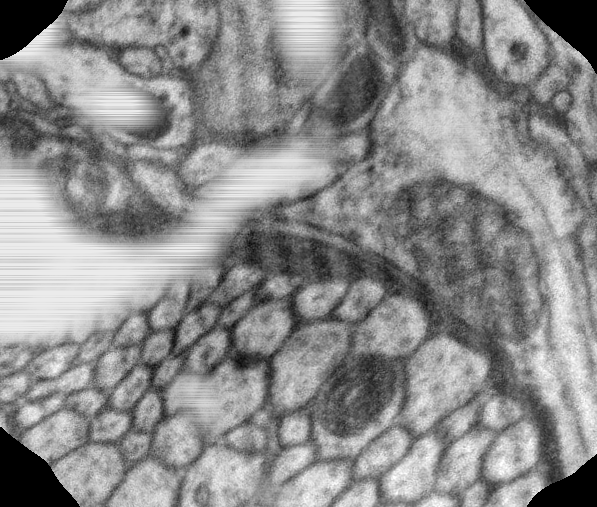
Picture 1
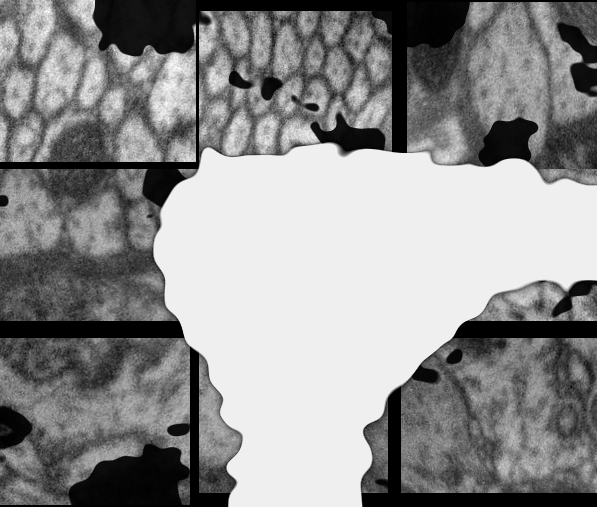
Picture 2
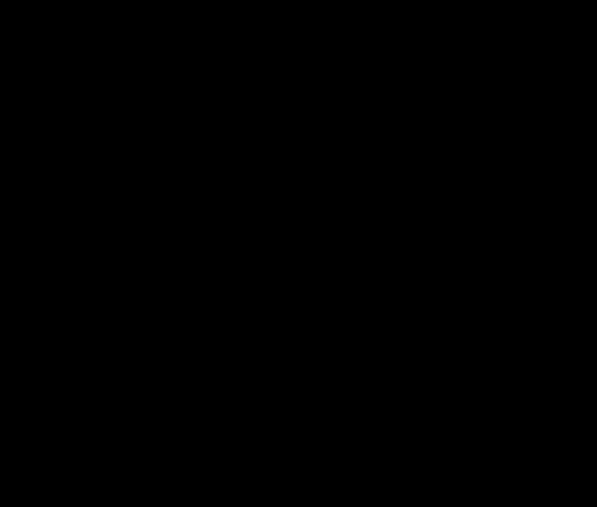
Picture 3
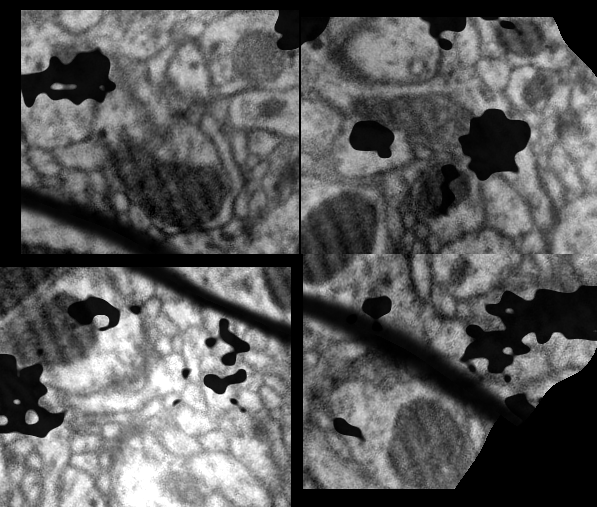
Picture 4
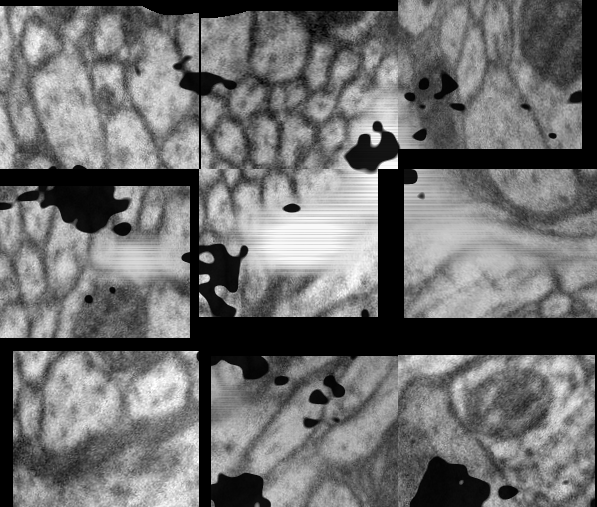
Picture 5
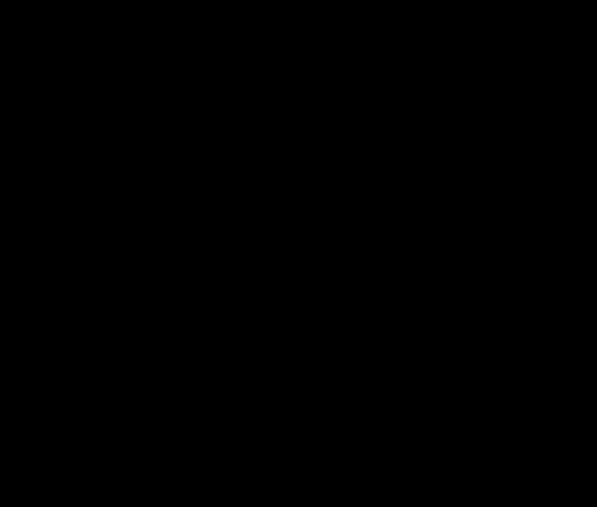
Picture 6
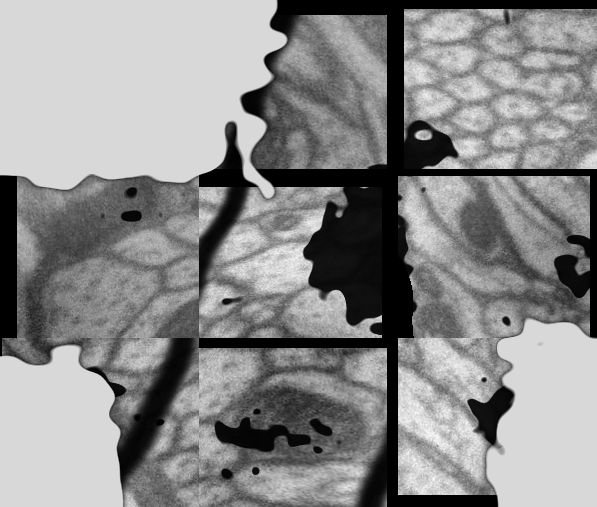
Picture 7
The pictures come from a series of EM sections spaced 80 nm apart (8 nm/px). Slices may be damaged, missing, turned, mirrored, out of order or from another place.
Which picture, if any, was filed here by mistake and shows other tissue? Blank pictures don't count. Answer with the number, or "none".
4

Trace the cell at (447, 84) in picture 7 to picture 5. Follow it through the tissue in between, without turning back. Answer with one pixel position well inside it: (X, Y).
(332, 130)

